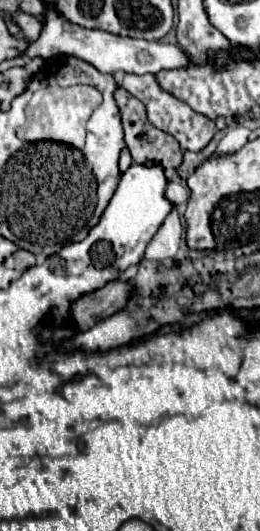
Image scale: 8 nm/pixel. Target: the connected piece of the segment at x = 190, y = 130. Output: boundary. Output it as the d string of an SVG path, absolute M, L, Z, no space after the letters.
M124 75L122 83L120 83L130 95L138 97L144 105L146 105L146 111L148 111L148 119L150 123L154 123L158 129L162 131L168 131L170 135L174 135L180 143L182 149L188 149L188 151L202 151L210 139L214 137L216 133L216 125L214 121L210 121L208 117L196 113L194 109L190 109L186 103L178 101L176 97L172 97L170 93L162 91L154 79L154 75Z

